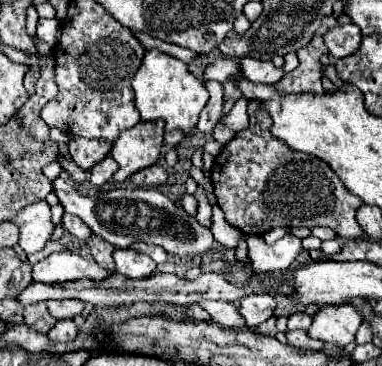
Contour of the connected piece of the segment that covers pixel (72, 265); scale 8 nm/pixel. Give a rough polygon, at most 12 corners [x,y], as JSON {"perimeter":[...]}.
{"perimeter":[[67,250],[33,266],[43,284],[103,280],[109,272]]}

